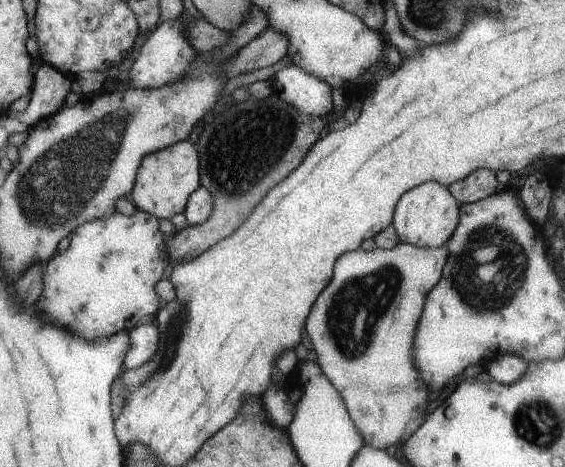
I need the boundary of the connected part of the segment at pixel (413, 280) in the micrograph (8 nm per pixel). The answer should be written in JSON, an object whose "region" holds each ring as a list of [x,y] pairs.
{"region":[[[399,242],[391,249],[351,251],[351,255],[343,255],[343,259],[335,263],[335,279],[331,279],[331,287],[323,289],[307,315],[304,326],[317,366],[341,396],[350,418],[354,420],[355,429],[363,436],[363,446],[378,450],[395,446],[406,424],[426,415],[429,390],[427,385],[417,381],[417,373],[409,361],[409,351],[415,323],[422,314],[426,295],[442,278],[445,259],[445,244],[430,249]]]}

